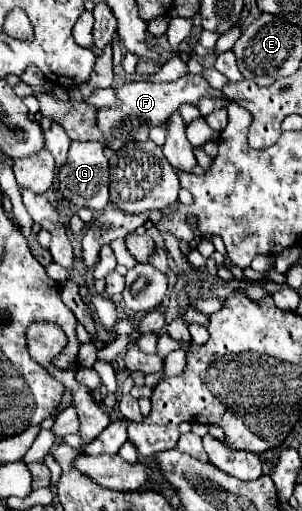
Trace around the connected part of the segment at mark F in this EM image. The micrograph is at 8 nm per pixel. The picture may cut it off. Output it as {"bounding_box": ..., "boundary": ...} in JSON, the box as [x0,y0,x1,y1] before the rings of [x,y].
{"bounding_box":[97,73,223,151],"boundary":[[[187,73],[185,77],[181,77],[179,81],[173,81],[173,83],[149,83],[149,81],[125,83],[115,89],[115,95],[117,95],[115,107],[99,109],[99,113],[97,113],[97,127],[101,127],[105,139],[109,141],[105,145],[107,151],[117,151],[119,147],[123,147],[125,143],[131,143],[131,141],[145,143],[149,139],[149,129],[155,125],[161,125],[183,103],[197,105],[197,101],[205,95],[223,97],[221,91],[209,87],[209,83],[203,77],[191,75],[191,73]]]}

